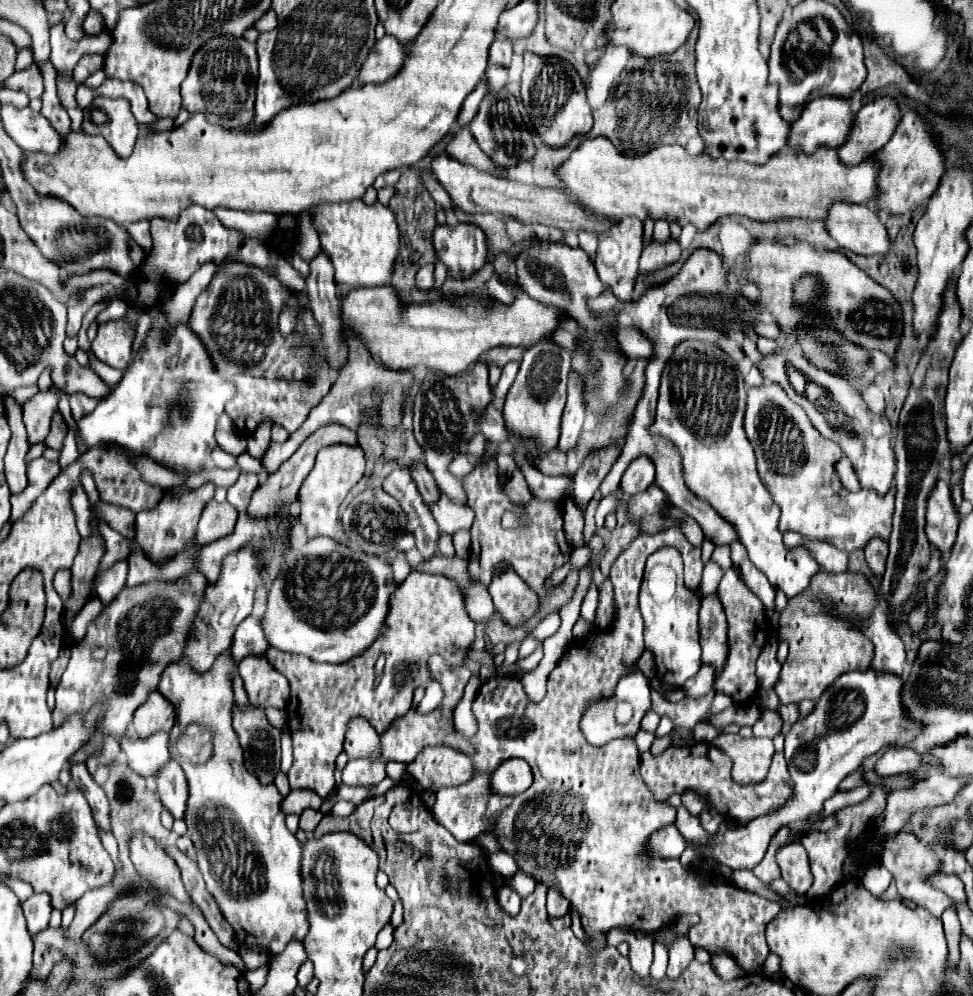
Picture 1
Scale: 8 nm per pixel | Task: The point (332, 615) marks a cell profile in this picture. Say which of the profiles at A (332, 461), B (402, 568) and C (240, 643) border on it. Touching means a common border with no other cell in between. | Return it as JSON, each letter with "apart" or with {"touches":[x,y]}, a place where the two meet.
{"A":{"touches":[330,538]},"B":{"touches":[392,575]},"C":{"touches":[264,634]}}

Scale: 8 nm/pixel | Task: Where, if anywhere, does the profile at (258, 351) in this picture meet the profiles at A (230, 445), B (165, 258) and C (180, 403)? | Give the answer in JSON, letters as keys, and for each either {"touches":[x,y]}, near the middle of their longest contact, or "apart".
{"A":{"touches":[233,424]},"B":{"touches":[223,259]},"C":{"touches":[203,344]}}

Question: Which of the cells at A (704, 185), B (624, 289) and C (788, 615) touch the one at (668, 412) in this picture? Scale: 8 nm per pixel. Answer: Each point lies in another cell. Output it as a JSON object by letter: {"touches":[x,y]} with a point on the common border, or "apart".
{"A":"apart","B":"apart","C":{"touches":[798,595]}}

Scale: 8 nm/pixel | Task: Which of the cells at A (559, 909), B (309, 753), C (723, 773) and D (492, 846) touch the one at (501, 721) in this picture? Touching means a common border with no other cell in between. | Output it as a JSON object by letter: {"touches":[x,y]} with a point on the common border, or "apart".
{"A":{"touches":[561,892]},"B":{"touches":[444,659]},"C":{"touches":[645,783]},"D":{"touches":[495,837]}}

